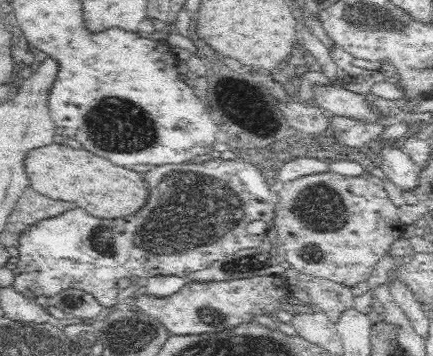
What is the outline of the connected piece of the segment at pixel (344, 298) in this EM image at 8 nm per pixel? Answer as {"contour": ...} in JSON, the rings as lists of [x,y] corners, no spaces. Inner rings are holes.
{"contour":[[[302,274],[299,276],[299,287],[310,296],[311,303],[318,306],[331,323],[337,323],[340,316],[353,308],[350,288],[320,278]]]}

